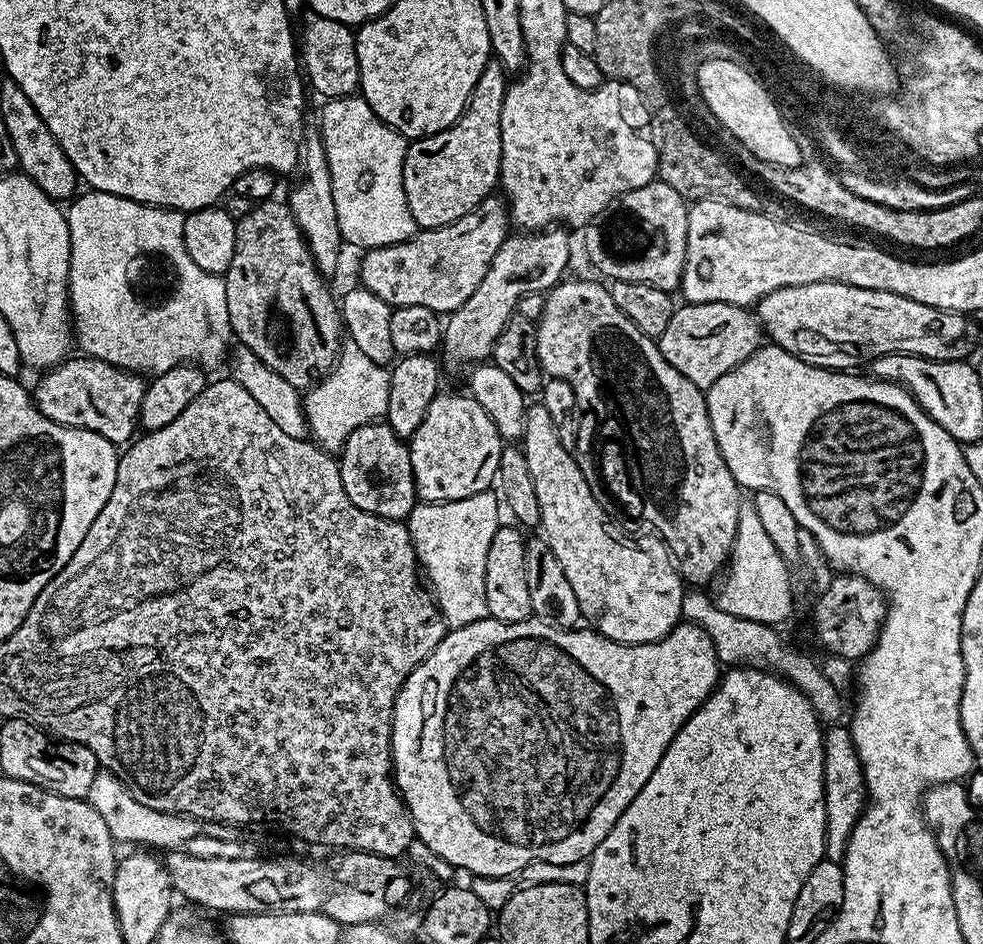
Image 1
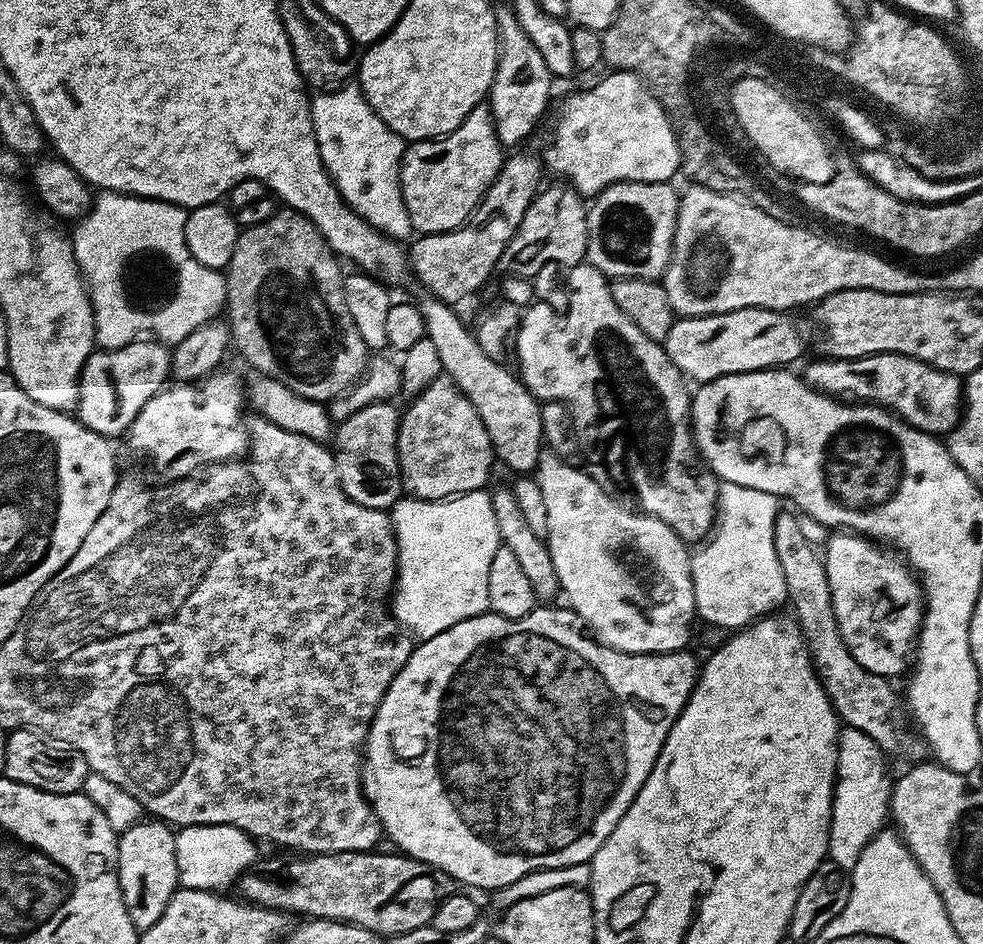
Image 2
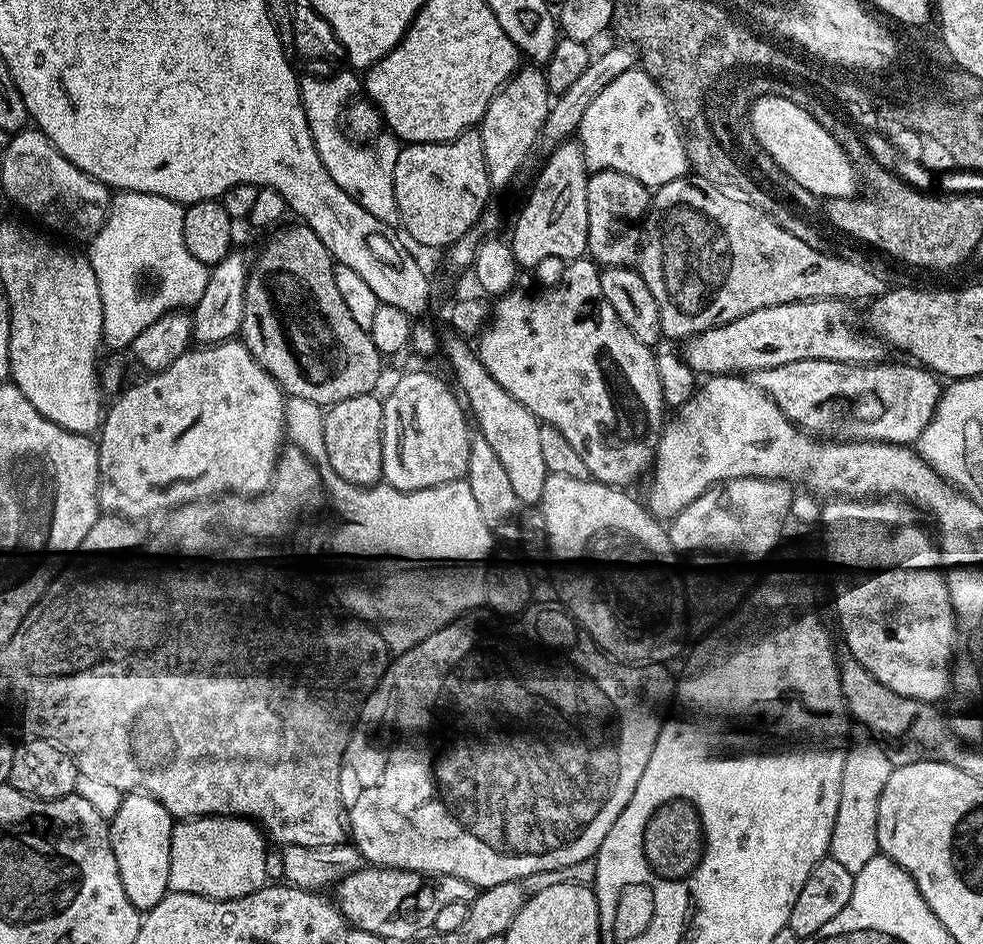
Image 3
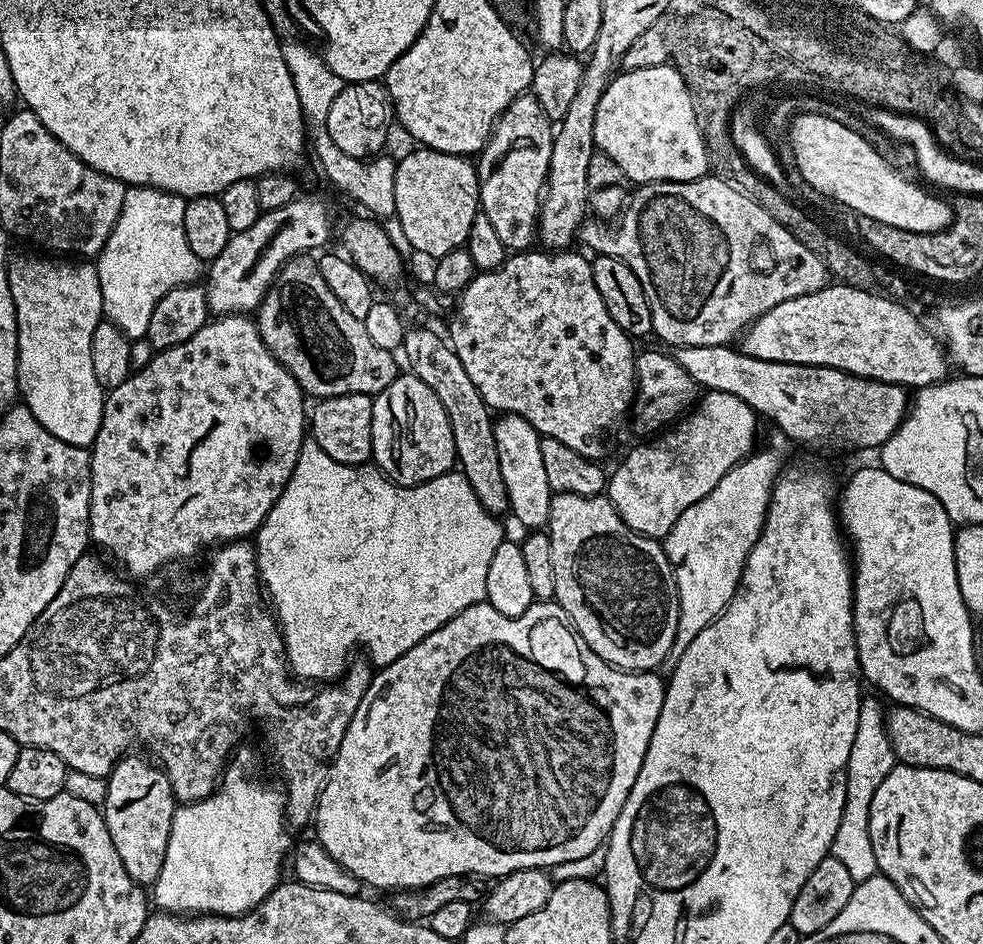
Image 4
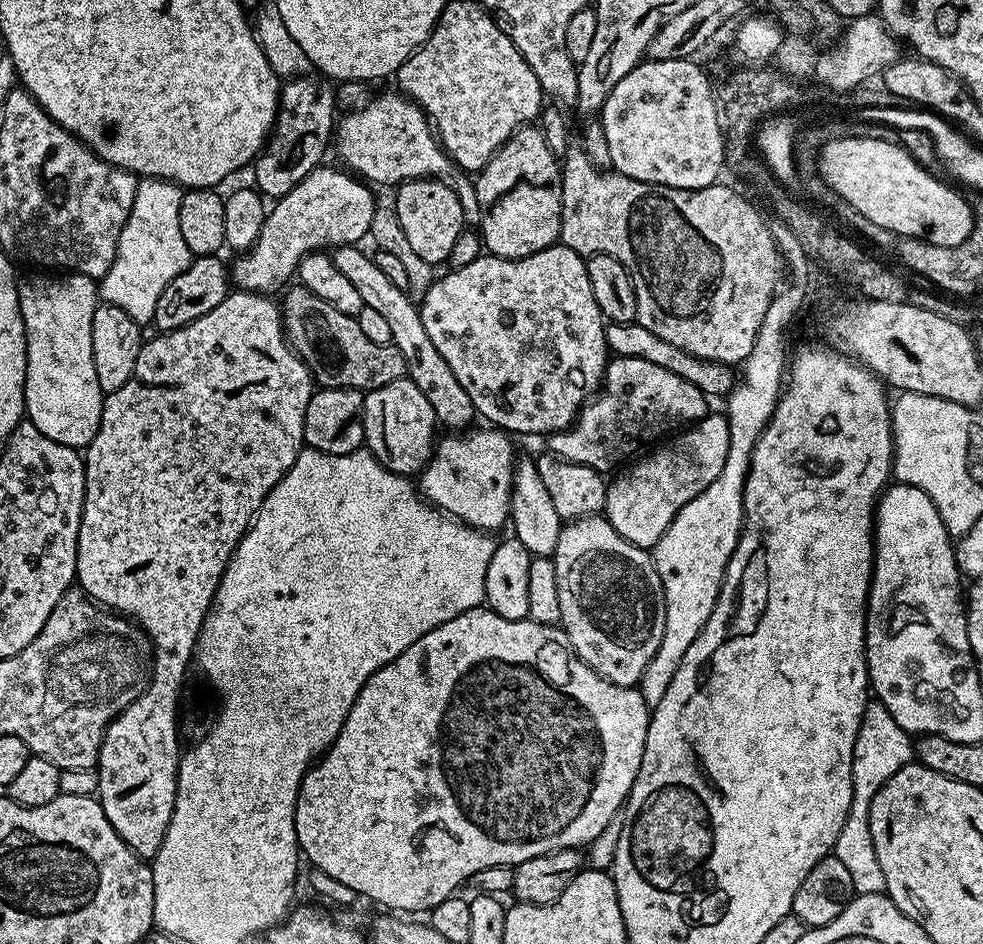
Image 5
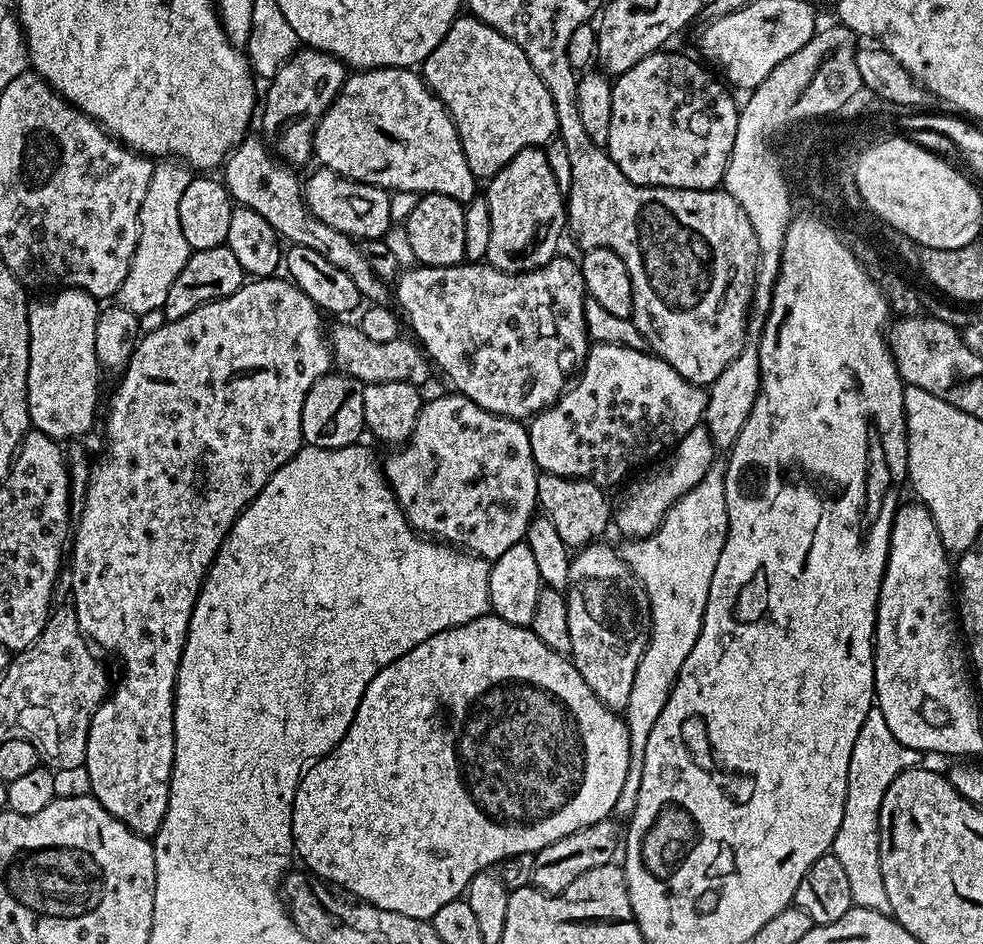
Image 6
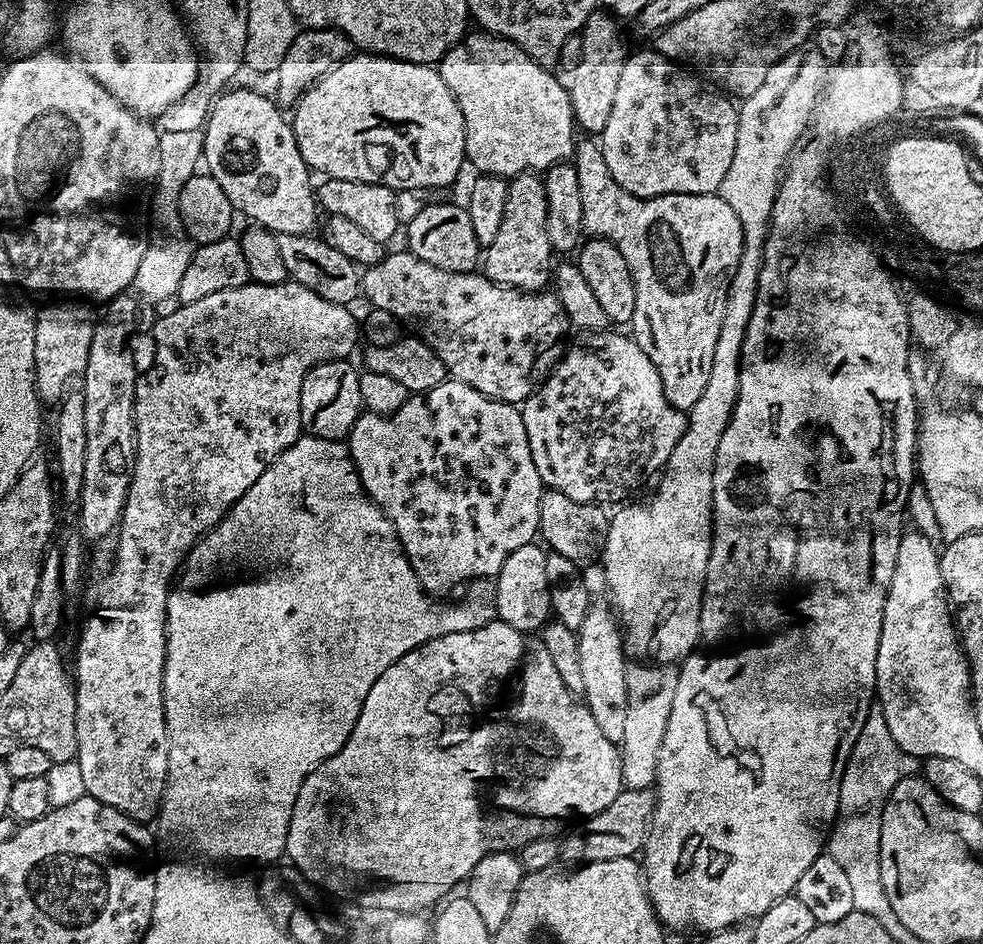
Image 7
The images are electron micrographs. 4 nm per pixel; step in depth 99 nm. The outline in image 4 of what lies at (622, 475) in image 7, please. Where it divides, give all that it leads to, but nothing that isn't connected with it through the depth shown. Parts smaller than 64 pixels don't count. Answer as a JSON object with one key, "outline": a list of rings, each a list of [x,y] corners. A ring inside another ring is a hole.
{"outline":[[[644,352],[636,356],[636,394],[630,409],[630,424],[632,420],[633,426],[644,438],[651,437],[679,421],[697,400],[698,385],[692,381],[690,374],[686,374],[686,370],[682,370],[682,366],[678,366],[675,355]]]}

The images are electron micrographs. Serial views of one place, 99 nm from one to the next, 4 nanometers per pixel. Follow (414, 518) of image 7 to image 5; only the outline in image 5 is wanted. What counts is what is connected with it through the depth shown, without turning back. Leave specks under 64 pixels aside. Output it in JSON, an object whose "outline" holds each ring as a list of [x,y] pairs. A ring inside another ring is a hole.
{"outline":[[[483,426],[477,432],[448,434],[437,443],[432,459],[418,476],[418,491],[433,508],[455,516],[472,528],[493,530],[509,523],[512,511],[512,482],[518,455],[512,449],[513,437],[495,427]]]}

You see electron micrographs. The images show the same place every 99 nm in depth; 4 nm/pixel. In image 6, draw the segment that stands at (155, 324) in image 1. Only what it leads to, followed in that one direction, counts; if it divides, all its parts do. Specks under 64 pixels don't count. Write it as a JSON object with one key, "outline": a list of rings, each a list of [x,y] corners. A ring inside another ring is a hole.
{"outline":[[[172,158],[161,159],[153,167],[150,186],[146,186],[146,198],[142,198],[140,207],[140,233],[134,258],[126,282],[122,282],[118,293],[119,303],[136,317],[164,307],[166,294],[170,294],[170,286],[174,286],[174,278],[178,278],[182,266],[186,266],[190,249],[182,234],[182,222],[178,222],[178,202],[182,202],[182,193],[192,179],[193,169]]]}

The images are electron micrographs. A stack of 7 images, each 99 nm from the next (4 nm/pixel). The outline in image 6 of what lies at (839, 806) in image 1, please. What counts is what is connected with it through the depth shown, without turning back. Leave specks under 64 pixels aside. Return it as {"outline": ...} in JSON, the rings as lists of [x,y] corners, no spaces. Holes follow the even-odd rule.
{"outline":[[[873,706],[858,738],[854,738],[854,750],[850,750],[850,770],[846,786],[846,806],[842,814],[842,826],[834,834],[830,855],[838,858],[846,879],[850,882],[850,898],[853,905],[875,912],[891,913],[890,898],[886,898],[886,882],[882,882],[882,862],[880,861],[880,811],[882,798],[898,774],[907,768],[915,768],[921,763],[921,753],[910,746],[902,746],[894,738],[886,718],[882,718],[879,706]]]}

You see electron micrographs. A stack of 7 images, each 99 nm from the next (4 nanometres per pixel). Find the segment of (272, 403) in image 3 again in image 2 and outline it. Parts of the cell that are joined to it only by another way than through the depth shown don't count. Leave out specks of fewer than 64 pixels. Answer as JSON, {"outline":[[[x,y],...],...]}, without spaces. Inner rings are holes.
{"outline":[[[217,370],[203,380],[176,382],[171,386],[165,386],[161,392],[154,394],[154,398],[150,398],[150,402],[146,402],[146,406],[142,406],[142,410],[138,410],[138,416],[129,426],[126,433],[129,450],[145,456],[156,467],[157,474],[165,476],[165,481],[183,480],[199,473],[205,466],[235,460],[247,453],[250,441],[246,415],[244,416],[243,410],[240,409],[246,404],[246,384],[234,373],[224,371]]]}

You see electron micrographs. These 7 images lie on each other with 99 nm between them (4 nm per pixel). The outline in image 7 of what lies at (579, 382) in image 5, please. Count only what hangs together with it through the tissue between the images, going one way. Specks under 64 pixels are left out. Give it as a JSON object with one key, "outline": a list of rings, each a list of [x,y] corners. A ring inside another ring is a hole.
{"outline":[[[407,250],[389,251],[384,260],[369,267],[362,276],[362,292],[368,295],[368,304],[373,308],[390,310],[413,333],[442,358],[449,377],[464,384],[474,386],[482,394],[508,404],[523,405],[536,391],[544,377],[552,371],[557,359],[556,347],[564,332],[560,320],[565,319],[564,309],[559,307],[553,293],[548,290],[521,292],[518,288],[507,288],[496,284],[479,271],[451,272],[422,262],[414,253]]]}

